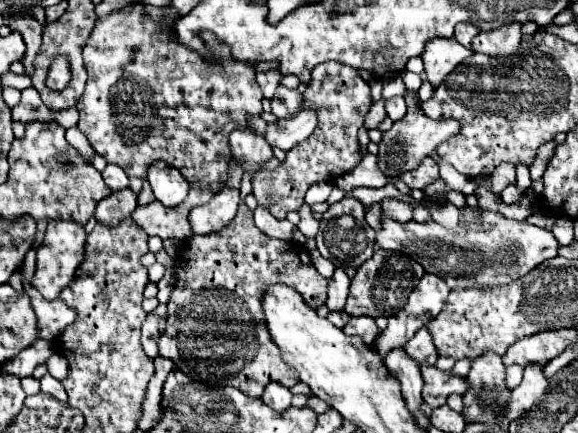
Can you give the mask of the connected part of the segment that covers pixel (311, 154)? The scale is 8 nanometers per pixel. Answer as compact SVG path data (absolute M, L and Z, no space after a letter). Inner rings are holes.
M332 61L318 65L302 97L304 103L312 103L312 107L318 105L318 125L314 133L290 149L286 153L286 161L274 171L260 169L252 179L252 193L258 205L266 207L276 219L286 219L290 211L296 211L312 183L334 181L336 177L354 169L362 159L358 153L356 133L364 125L364 115L368 113L372 101L370 85L358 75L358 71L346 69L346 65L336 65Z

